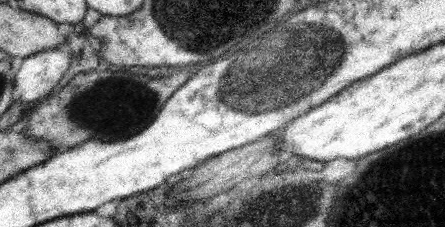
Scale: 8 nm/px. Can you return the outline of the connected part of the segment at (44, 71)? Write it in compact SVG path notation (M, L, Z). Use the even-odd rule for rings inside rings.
M59 45L22 59L16 74L16 89L22 106L47 95L61 80L71 62L71 51Z

